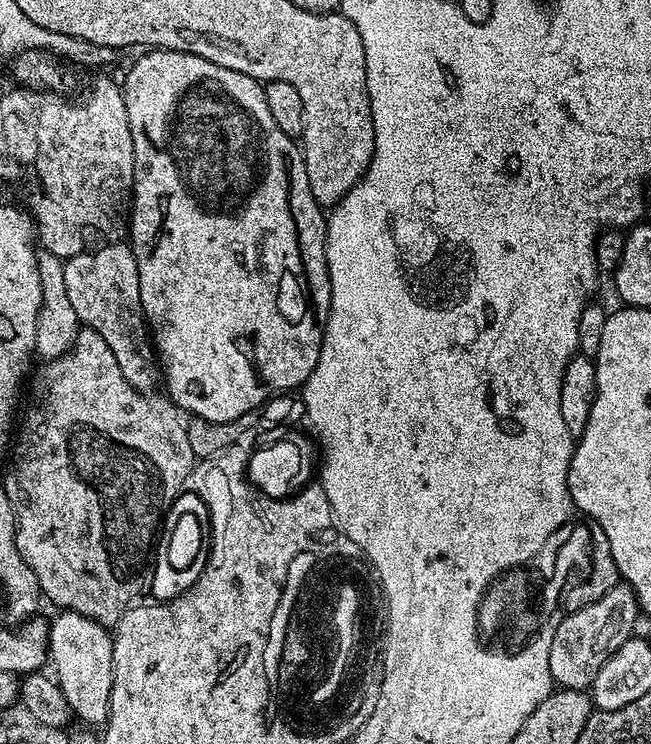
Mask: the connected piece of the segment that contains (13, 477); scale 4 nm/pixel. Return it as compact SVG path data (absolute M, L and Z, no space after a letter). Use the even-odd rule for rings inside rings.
M81 327L76 347L71 352L59 356L56 360L44 360L41 365L40 369L35 369L36 377L35 372L31 377L32 397L28 400L28 413L21 424L19 421L18 431L10 448L12 461L9 462L8 473L2 480L2 486L14 506L16 515L16 545L20 557L30 566L30 570L34 570L45 601L57 604L57 609L77 612L105 626L115 626L119 620L124 619L124 612L133 601L140 598L135 596L145 595L155 569L158 533L168 509L189 483L194 457L190 450L186 416L167 395L156 396L157 394L139 392L137 388L130 386L118 366L118 358L114 358L114 354L110 354L110 346L102 342L102 334L90 327Z

